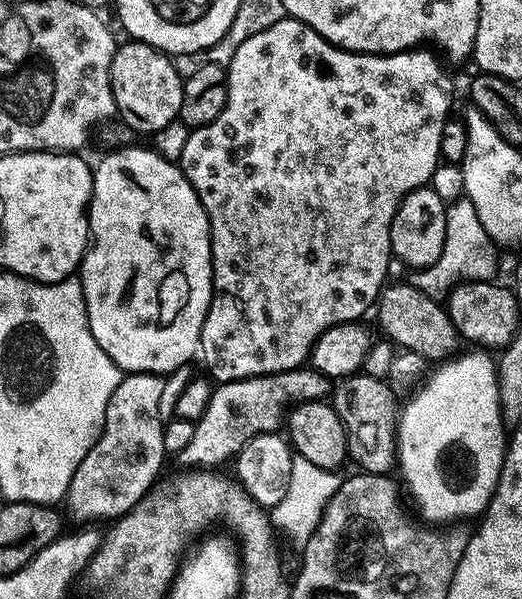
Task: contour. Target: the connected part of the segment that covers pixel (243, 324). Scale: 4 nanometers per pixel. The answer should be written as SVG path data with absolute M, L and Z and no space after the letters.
M288 17L249 37L249 41L244 41L237 53L233 53L231 62L226 64L225 109L221 109L219 116L209 125L192 130L177 160L189 185L193 185L211 226L211 304L203 322L199 346L201 359L203 355L203 363L211 370L210 378L216 384L302 367L308 362L313 345L328 327L362 320L362 315L376 306L379 293L389 279L387 266L393 263L391 226L395 210L399 208L399 200L410 191L432 182L435 166L441 163L441 129L445 129L452 114L451 103L447 100L451 83L439 64L440 56L434 50L423 50L431 49L398 51L395 55L361 55L358 51L334 47L325 41L325 37L309 29L309 25Z

